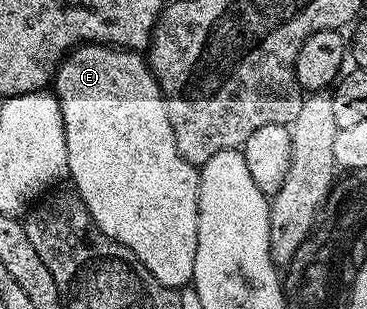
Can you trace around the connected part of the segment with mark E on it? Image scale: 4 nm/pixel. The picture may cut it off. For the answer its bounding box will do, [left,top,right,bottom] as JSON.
[53,43,199,288]

